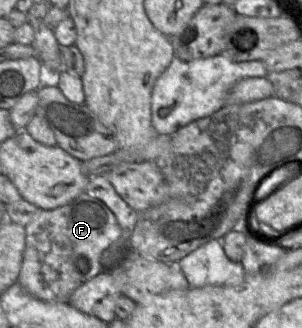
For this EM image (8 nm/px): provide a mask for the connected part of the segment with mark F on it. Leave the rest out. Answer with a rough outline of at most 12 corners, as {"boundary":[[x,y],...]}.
{"boundary":[[87,191],[24,227],[17,282],[68,303],[122,230]]}

